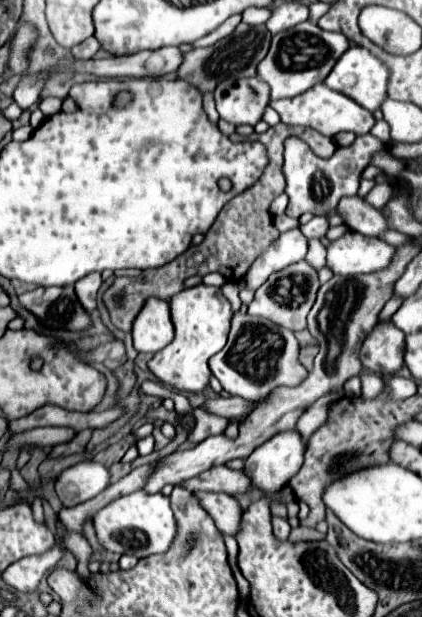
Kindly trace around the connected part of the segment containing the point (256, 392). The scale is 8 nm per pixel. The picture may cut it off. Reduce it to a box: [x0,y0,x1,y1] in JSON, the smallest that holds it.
[211,312,309,400]

